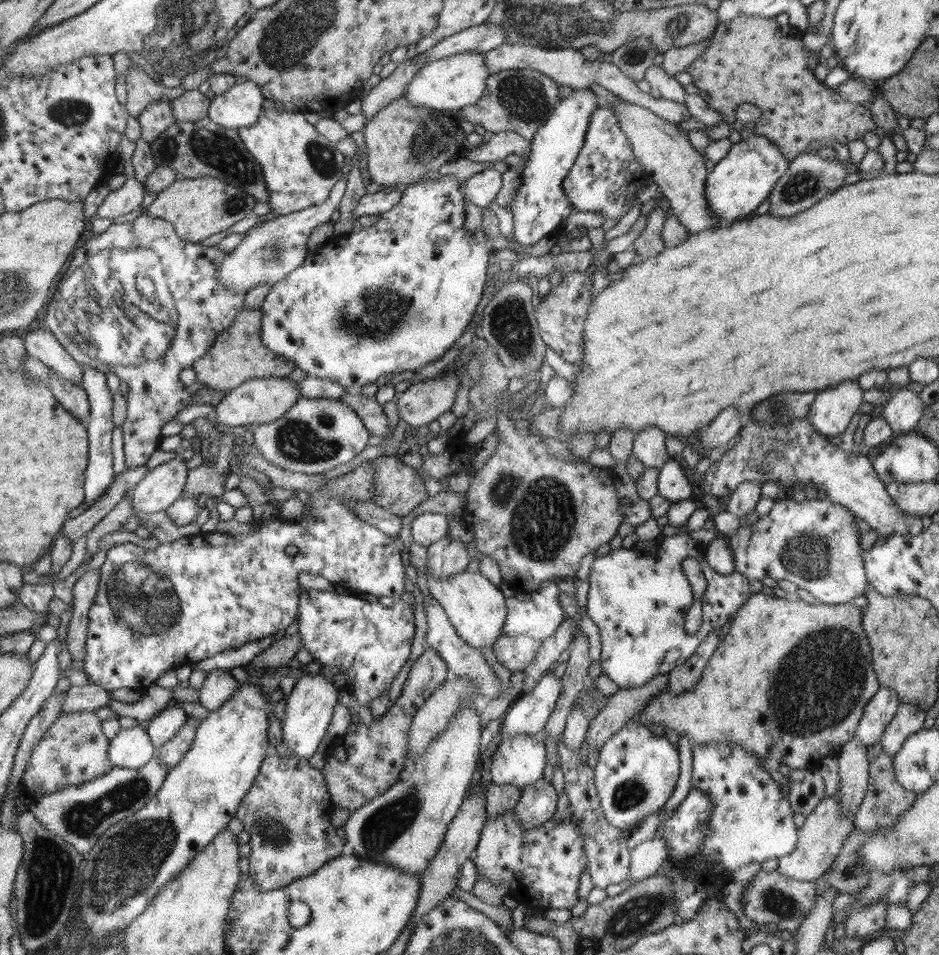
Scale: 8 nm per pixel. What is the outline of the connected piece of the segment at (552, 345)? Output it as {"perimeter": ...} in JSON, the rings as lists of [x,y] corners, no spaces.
{"perimeter":[[[586,272],[565,274],[562,283],[551,288],[551,291],[541,298],[542,300],[535,311],[539,335],[546,343],[548,350],[557,352],[563,360],[574,364],[580,364],[580,360],[584,356],[583,328],[584,319],[588,314],[588,305],[592,300],[591,277]]]}

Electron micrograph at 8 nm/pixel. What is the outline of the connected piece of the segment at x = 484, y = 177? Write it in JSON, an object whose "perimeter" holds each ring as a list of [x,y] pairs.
{"perimeter":[[[486,168],[466,181],[465,191],[472,204],[484,210],[495,200],[502,186],[502,175],[498,170]]]}

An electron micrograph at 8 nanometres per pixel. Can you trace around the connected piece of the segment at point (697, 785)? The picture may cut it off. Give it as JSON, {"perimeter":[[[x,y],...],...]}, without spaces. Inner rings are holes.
{"perimeter":[[[705,742],[695,743],[692,747],[693,773],[691,782],[695,789],[708,795],[711,802],[711,815],[709,829],[703,847],[689,862],[681,868],[681,876],[673,882],[673,899],[676,904],[678,921],[682,924],[686,920],[692,920],[700,906],[706,902],[710,895],[722,899],[721,888],[726,882],[734,878],[735,870],[748,863],[761,863],[768,858],[777,858],[790,854],[798,840],[798,827],[793,821],[793,810],[789,800],[782,793],[780,783],[774,781],[770,774],[758,761],[757,754],[742,748],[739,744],[731,742]],[[713,866],[722,866],[721,873],[713,873]]]}

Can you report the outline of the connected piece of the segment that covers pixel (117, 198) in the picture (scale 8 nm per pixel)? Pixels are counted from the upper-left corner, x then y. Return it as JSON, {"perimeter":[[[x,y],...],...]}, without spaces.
{"perimeter":[[[132,160],[123,161],[120,171],[126,174],[127,179],[122,187],[110,191],[102,201],[102,205],[98,207],[96,214],[100,218],[113,220],[118,216],[138,210],[142,204],[146,192],[144,186],[135,179]]]}

